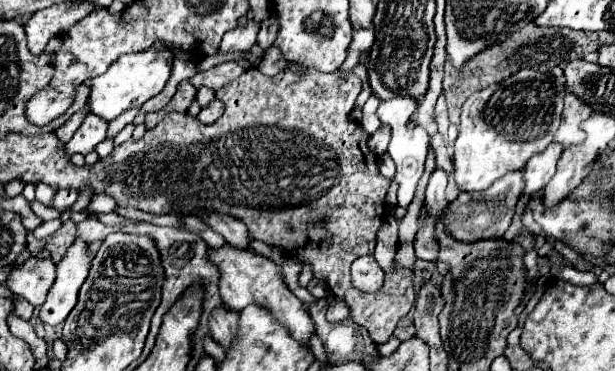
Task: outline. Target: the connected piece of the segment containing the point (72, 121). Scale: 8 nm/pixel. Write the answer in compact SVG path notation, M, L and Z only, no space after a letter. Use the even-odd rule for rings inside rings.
M89 101L85 103L84 110L75 113L65 124L56 130L57 137L67 143L75 134L77 129L81 126L86 113L89 111Z

